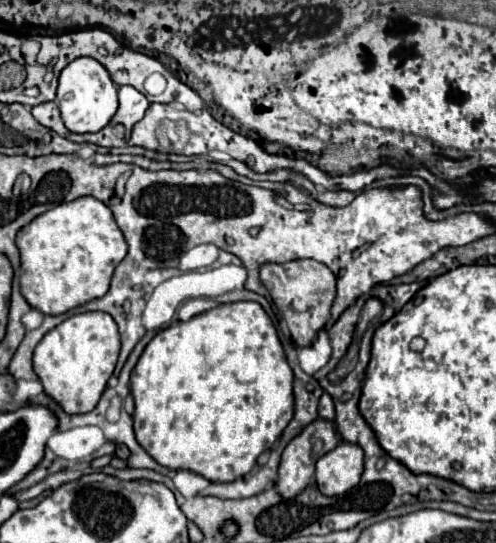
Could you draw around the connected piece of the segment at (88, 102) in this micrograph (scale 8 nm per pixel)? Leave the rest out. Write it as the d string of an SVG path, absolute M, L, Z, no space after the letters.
M75 58L69 62L61 74L59 74L59 86L57 86L57 98L61 118L65 126L71 132L99 132L103 126L107 126L117 112L117 86L111 82L109 72L93 58Z

